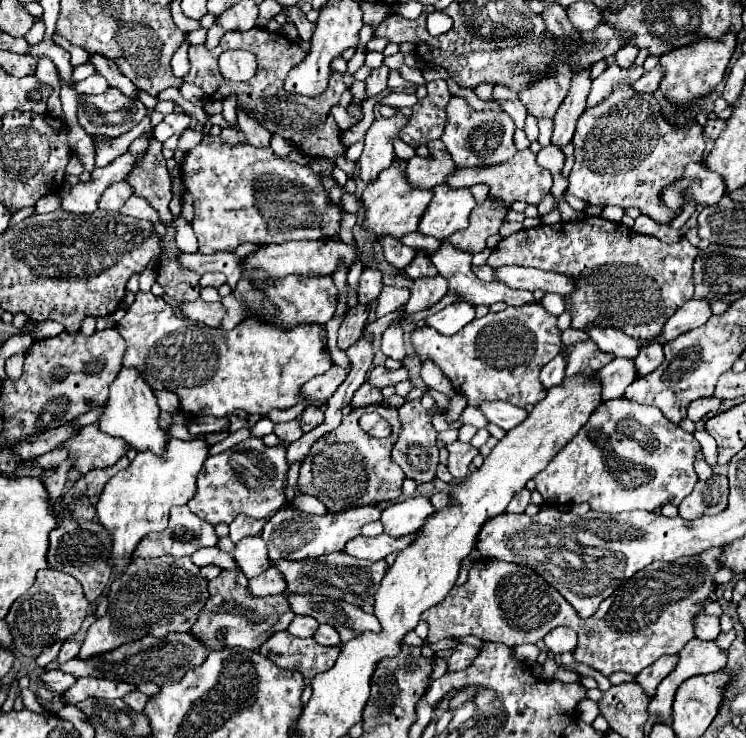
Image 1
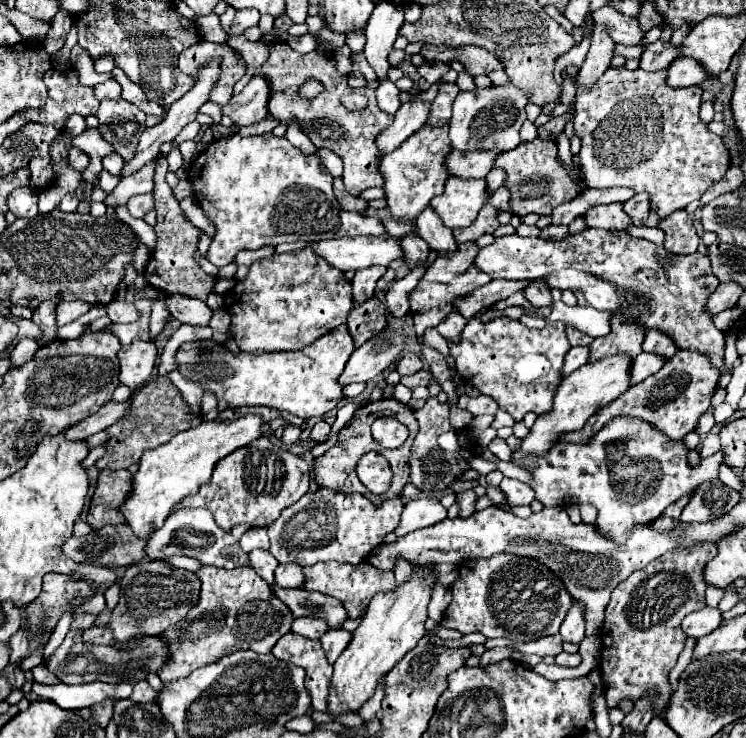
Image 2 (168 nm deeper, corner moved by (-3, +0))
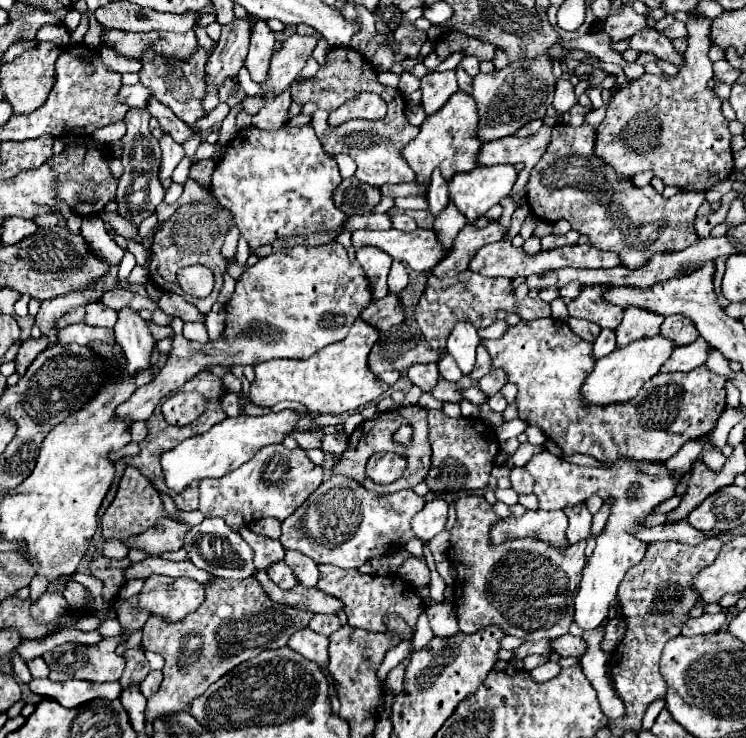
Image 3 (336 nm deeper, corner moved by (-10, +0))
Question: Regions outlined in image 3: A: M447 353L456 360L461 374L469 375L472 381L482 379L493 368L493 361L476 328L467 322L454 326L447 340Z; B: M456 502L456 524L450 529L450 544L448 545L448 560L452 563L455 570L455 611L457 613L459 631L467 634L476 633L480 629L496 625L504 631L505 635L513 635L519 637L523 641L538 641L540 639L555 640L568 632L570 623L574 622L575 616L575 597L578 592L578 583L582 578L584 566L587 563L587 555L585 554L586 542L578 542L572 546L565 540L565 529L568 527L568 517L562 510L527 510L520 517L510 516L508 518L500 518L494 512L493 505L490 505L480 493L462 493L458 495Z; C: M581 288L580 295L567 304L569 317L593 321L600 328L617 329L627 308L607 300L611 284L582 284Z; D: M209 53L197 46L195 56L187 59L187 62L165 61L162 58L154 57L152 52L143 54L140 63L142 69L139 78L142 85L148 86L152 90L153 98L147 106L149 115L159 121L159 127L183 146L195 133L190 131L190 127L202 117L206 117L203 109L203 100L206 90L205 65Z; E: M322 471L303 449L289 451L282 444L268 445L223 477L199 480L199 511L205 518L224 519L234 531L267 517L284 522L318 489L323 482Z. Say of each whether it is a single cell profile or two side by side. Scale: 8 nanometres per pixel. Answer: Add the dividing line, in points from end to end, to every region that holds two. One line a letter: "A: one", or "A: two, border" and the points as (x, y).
A: two, border (481, 343), (476, 347), (475, 361), (469, 375)
B: two, border (501, 518), (490, 530), (490, 539), (494, 543), (534, 535), (560, 549), (568, 545)
C: one
D: two, border (153, 98), (164, 104), (177, 118), (189, 127)
E: one

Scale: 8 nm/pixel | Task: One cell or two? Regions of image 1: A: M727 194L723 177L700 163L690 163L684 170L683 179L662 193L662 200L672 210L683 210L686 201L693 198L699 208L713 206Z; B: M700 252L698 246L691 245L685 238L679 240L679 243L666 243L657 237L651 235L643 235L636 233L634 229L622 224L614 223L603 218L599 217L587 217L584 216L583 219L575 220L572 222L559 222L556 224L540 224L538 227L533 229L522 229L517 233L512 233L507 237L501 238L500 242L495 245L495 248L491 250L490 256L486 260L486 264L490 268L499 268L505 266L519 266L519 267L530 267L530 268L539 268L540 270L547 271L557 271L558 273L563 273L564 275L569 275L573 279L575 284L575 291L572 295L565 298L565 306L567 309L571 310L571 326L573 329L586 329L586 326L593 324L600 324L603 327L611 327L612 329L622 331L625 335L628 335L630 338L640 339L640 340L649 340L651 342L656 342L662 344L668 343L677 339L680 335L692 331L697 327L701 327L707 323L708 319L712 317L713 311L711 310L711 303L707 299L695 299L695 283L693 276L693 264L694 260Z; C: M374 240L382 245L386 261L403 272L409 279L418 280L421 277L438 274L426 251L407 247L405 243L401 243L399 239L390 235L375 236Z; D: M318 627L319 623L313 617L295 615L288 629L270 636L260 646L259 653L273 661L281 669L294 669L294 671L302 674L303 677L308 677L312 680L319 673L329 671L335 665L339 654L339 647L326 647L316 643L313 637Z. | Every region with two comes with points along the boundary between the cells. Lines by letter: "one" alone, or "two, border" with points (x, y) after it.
A: one
B: two, border (692, 298), (690, 297), (663, 324), (661, 333), (653, 340)
C: two, border (416, 250), (410, 261), (403, 271)
D: two, border (286, 630), (293, 636), (312, 637)

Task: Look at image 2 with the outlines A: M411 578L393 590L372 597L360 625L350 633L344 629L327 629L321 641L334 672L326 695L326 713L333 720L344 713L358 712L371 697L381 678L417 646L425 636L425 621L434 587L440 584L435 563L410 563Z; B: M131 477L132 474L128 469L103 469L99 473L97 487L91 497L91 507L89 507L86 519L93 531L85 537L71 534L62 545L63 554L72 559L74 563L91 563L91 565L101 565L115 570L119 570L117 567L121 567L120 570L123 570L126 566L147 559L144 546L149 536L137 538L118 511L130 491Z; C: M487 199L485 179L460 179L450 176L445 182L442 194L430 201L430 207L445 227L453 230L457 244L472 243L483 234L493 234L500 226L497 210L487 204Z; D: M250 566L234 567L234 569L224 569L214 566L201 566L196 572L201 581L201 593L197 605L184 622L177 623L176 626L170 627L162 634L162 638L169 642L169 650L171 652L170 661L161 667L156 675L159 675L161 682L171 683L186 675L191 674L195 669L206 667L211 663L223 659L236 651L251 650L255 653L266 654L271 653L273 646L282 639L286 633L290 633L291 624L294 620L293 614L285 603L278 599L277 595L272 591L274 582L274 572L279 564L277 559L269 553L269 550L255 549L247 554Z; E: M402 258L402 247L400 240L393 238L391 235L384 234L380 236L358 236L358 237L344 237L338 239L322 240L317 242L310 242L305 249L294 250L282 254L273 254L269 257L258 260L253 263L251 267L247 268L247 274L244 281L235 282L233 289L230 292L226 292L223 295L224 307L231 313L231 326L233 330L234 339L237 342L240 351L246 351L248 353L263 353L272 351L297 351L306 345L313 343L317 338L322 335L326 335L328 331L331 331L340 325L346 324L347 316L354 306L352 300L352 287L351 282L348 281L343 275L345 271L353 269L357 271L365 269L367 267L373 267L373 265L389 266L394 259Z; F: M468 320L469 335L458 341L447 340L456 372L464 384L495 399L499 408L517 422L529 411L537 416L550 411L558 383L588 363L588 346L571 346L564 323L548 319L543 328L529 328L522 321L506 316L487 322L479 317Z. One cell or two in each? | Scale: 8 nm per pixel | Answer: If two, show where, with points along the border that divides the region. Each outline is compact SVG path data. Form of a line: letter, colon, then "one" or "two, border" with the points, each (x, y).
A: two, border (352, 633), (348, 643), (338, 655), (334, 664)
B: two, border (124, 522), (117, 524), (105, 523), (93, 530)
C: two, border (487, 204), (478, 211), (476, 217), (467, 226), (453, 230)
D: two, border (249, 566), (258, 576), (271, 584)
E: two, border (305, 248), (324, 261), (343, 272)
F: two, border (571, 346), (564, 354), (562, 360), (561, 378)

